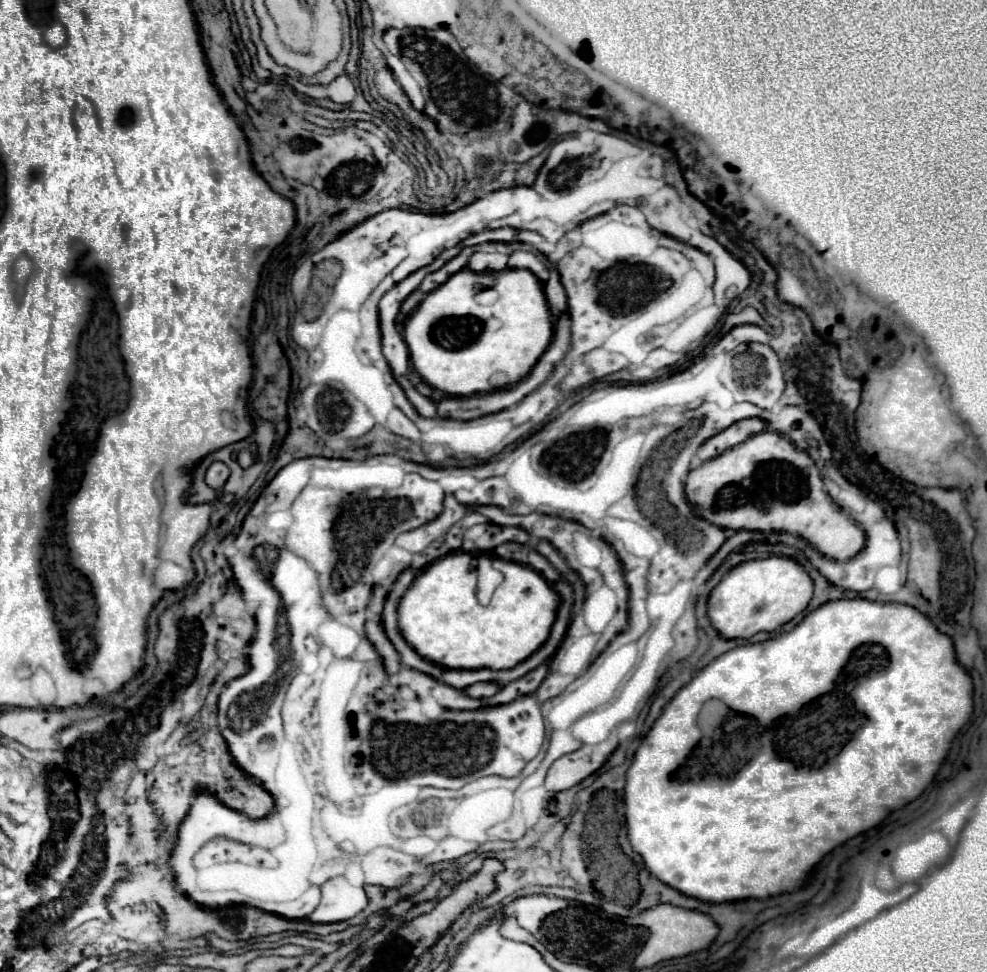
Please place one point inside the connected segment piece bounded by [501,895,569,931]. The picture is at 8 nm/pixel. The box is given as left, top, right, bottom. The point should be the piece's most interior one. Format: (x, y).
(530, 911)

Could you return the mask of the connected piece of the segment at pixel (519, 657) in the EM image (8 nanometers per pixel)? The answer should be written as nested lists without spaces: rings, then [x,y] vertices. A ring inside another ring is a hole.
[[[449,553],[417,575],[397,611],[405,641],[423,659],[443,669],[513,669],[547,641],[559,595],[531,567],[497,557],[493,567],[503,573],[503,583],[489,605],[477,601],[477,573],[469,553]]]

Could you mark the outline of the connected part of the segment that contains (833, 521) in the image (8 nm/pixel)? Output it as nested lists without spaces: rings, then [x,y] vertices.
[[[771,431],[751,435],[741,447],[709,459],[693,469],[685,483],[685,497],[695,513],[723,529],[785,531],[807,539],[819,553],[835,561],[855,557],[865,545],[865,533],[827,495],[813,459]]]

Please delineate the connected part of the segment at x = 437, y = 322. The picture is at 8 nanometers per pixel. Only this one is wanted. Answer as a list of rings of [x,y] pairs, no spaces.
[[[461,269],[457,275],[451,275],[437,291],[425,295],[415,313],[411,313],[403,327],[403,339],[409,347],[409,355],[415,371],[421,379],[433,389],[443,391],[445,395],[471,395],[471,393],[489,393],[493,389],[503,389],[521,381],[541,357],[541,351],[549,345],[553,337],[551,313],[541,289],[541,281],[531,271],[499,271],[493,279],[497,281],[497,299],[491,305],[481,305],[477,301],[475,285],[483,279],[481,273],[471,269]]]

